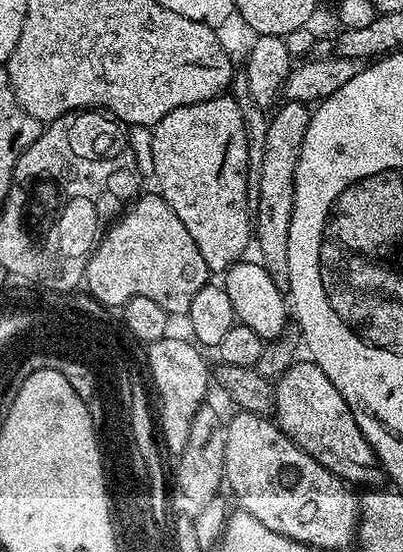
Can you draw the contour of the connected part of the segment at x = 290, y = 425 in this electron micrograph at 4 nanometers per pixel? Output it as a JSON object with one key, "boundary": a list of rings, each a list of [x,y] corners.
{"boundary":[[[297,360],[275,379],[274,421],[280,431],[302,448],[318,464],[325,466],[349,484],[360,488],[376,488],[386,475],[375,452],[358,428],[342,392],[330,384],[330,376],[311,360]]]}

